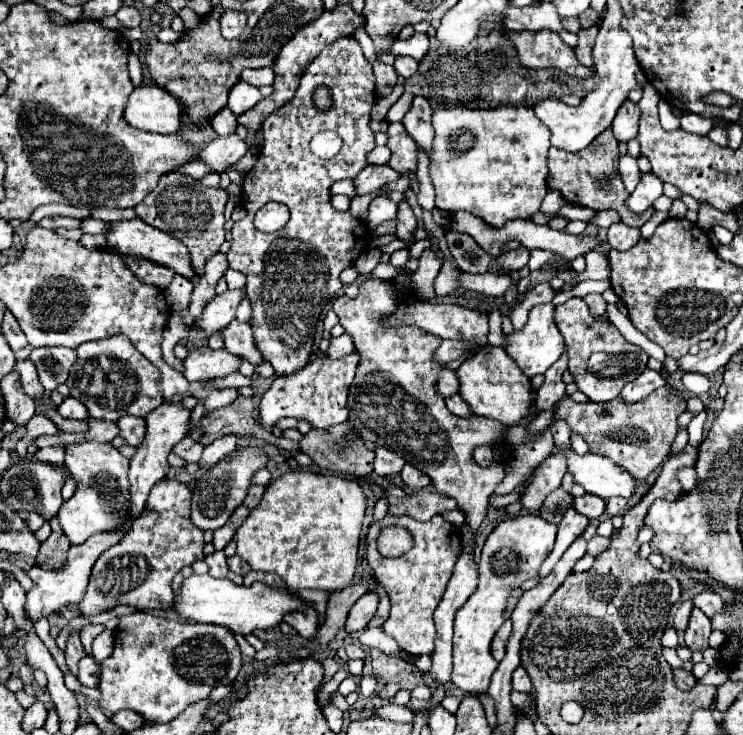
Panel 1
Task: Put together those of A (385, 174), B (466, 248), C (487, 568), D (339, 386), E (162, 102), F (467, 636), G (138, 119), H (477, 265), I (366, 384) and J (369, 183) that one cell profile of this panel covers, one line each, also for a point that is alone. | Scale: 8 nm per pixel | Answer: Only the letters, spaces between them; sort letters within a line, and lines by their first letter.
A J
B H
C F
D
E G
I

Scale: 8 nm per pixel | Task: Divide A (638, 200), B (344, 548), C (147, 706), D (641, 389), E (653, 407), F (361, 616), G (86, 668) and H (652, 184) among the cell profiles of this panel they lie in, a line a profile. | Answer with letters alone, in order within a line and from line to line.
A H
B
C
D
E
F
G

